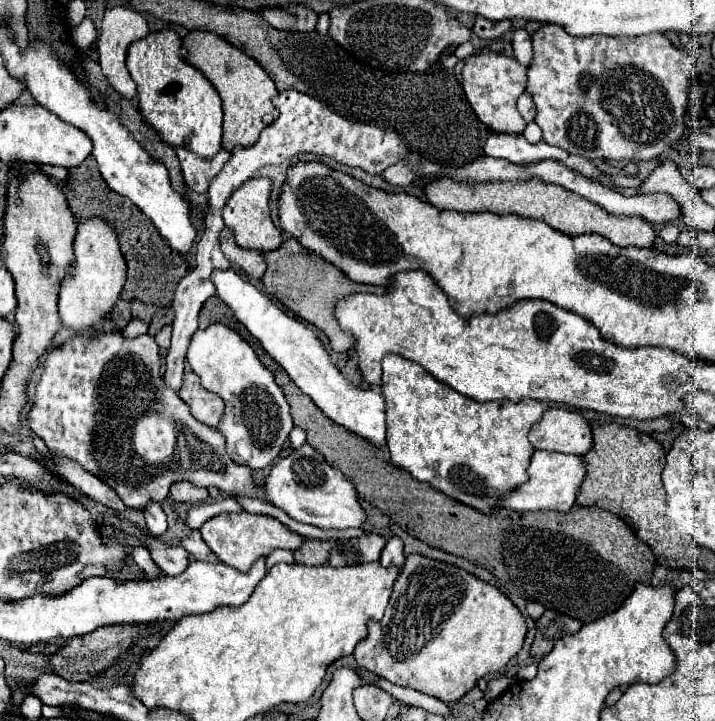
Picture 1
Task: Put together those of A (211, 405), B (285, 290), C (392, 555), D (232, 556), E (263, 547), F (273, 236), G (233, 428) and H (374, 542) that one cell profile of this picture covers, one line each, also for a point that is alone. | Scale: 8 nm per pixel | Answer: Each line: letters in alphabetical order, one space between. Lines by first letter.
A
B
C
D E
F
G
H

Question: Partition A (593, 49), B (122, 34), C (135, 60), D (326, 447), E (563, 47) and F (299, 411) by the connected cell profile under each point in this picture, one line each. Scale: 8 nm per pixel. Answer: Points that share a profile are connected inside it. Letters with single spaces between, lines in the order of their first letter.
A E
B
C
D F

